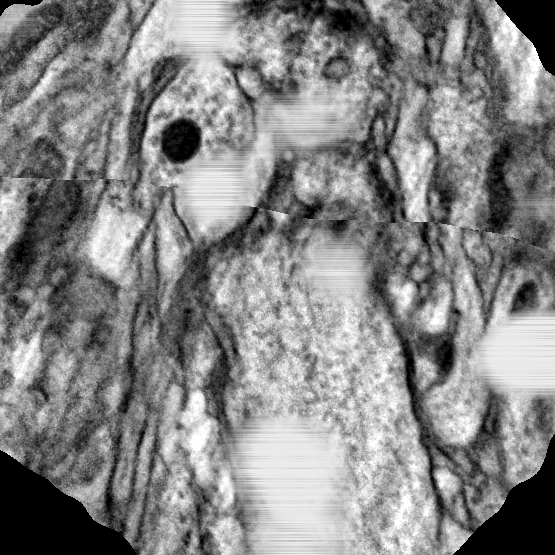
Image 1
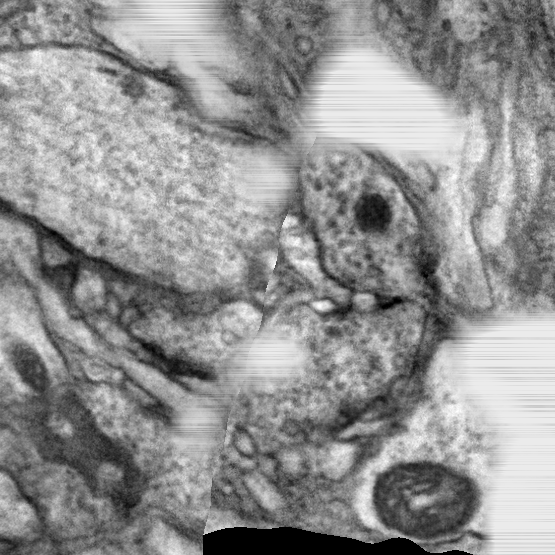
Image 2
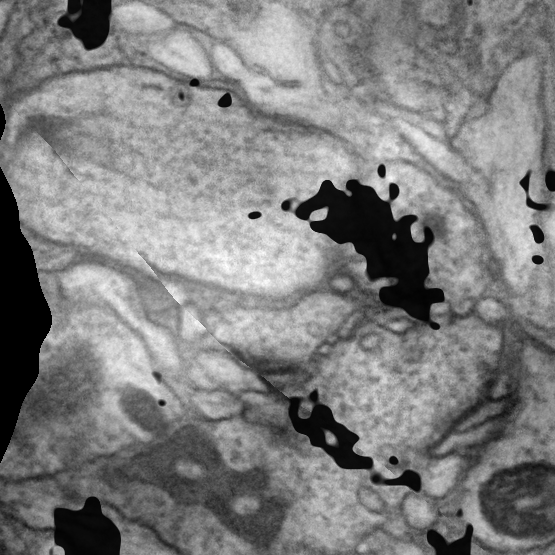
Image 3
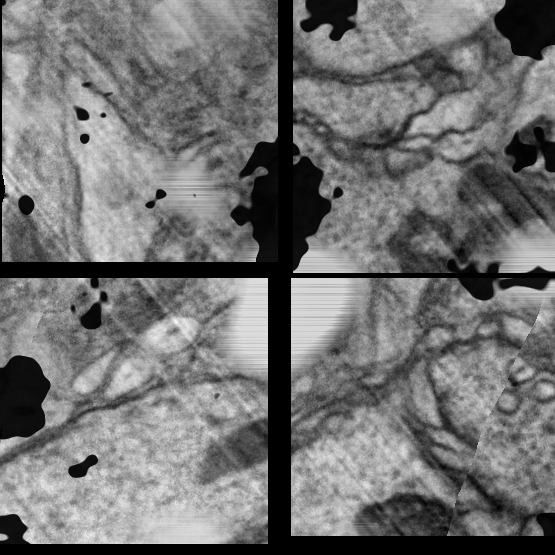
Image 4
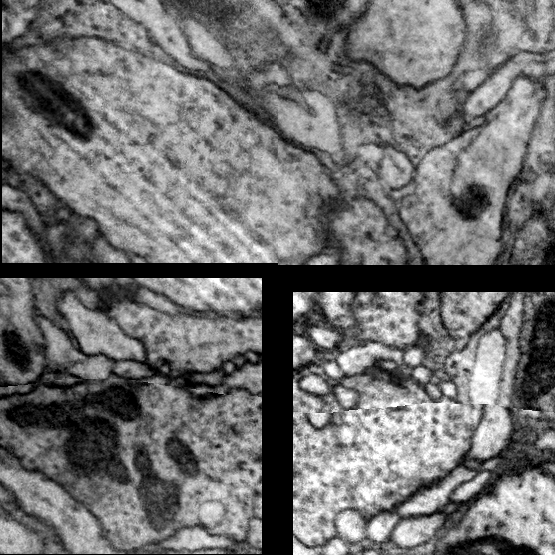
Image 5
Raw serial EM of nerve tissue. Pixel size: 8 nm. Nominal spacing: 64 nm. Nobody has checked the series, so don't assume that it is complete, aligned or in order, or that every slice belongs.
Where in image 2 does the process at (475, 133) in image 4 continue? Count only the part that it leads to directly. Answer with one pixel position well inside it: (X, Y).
(96, 370)

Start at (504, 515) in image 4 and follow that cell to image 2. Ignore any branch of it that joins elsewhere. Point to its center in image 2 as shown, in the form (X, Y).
(315, 435)

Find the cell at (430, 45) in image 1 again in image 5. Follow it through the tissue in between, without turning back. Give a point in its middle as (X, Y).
(336, 549)

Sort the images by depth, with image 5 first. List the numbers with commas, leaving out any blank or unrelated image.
5, 4, 3, 2, 1

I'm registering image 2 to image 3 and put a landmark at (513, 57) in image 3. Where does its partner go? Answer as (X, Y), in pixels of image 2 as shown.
(477, 58)

